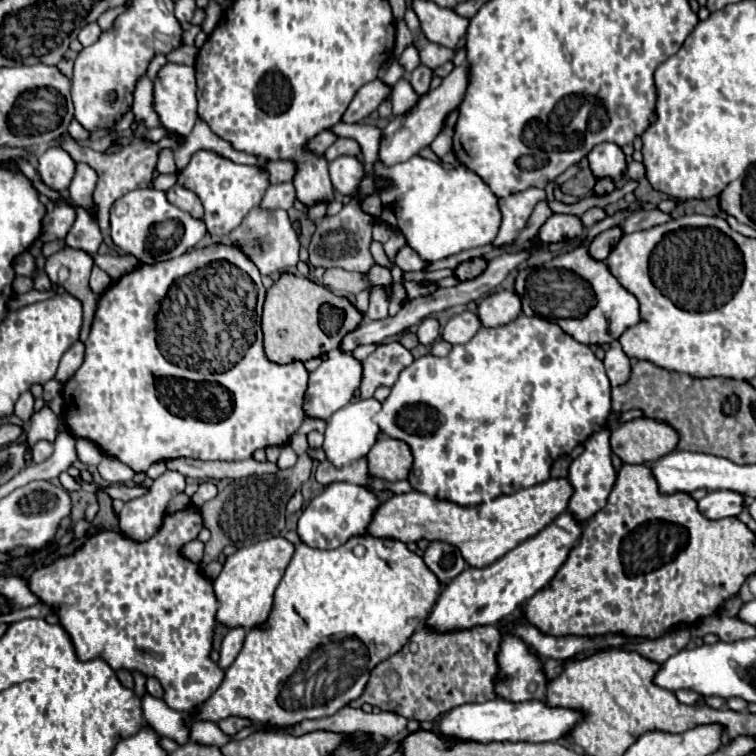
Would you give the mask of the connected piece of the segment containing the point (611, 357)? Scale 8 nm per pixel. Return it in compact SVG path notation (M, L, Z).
M614 341L610 345L610 349L606 351L604 367L606 367L606 375L610 377L612 387L620 387L620 385L624 385L624 383L630 381L630 375L632 375L630 357L622 351L622 347L620 347L618 341Z

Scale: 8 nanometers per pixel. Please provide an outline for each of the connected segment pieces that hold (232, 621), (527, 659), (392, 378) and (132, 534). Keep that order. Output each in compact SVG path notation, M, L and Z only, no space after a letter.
M272 537L260 541L252 547L242 547L234 555L230 555L224 563L222 573L214 581L216 597L220 599L220 607L216 613L218 623L228 627L246 627L252 629L254 625L264 623L272 609L274 591L294 555L294 545L284 537Z
M502 635L500 645L500 675L496 693L508 701L542 699L546 691L546 679L542 673L542 661L528 653L528 645L516 637Z
M388 341L378 345L378 349L362 361L364 365L364 379L360 385L360 397L368 399L376 391L376 387L386 385L392 387L398 381L398 375L414 361L412 353L404 349L396 341Z
M166 471L152 483L152 487L148 487L146 495L124 503L120 511L120 529L130 539L150 539L160 527L160 519L164 517L164 505L168 505L174 495L182 493L184 487L186 481L180 473Z

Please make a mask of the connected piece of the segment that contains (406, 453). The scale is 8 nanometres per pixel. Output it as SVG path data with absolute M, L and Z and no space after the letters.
M378 437L376 445L368 453L368 467L372 475L392 483L408 479L412 463L414 455L408 443L392 437Z

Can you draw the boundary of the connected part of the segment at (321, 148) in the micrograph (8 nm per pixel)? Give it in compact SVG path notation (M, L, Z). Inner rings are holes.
M322 131L316 139L312 139L312 143L310 143L310 149L312 151L316 151L316 153L324 153L334 141L336 141L338 137L332 133L332 131Z

